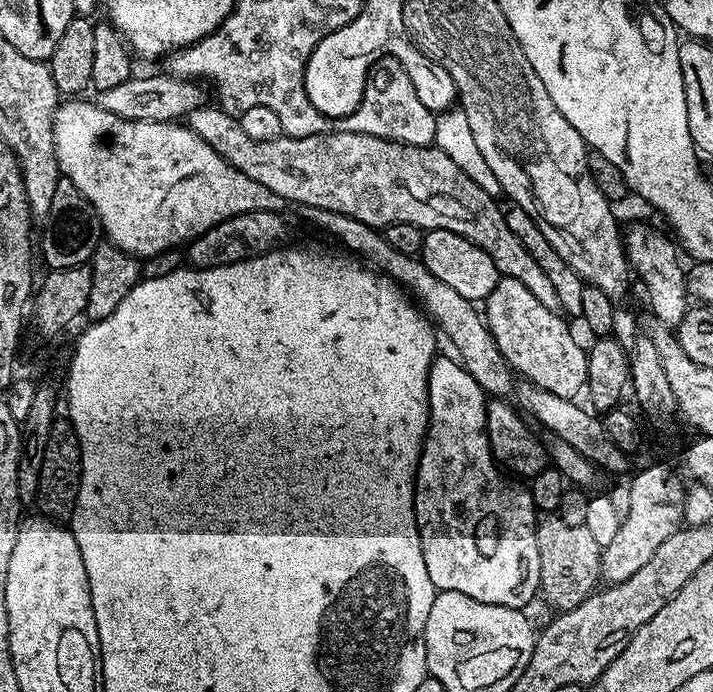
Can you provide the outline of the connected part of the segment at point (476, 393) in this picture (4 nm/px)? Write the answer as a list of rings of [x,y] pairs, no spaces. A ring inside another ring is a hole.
[[[437,355],[428,371],[428,433],[424,436],[424,445],[420,451],[420,461],[416,467],[416,485],[414,486],[414,514],[416,524],[420,527],[420,541],[422,542],[422,558],[426,562],[426,574],[430,574],[430,582],[441,592],[458,590],[458,594],[470,594],[470,598],[478,598],[478,602],[497,604],[507,608],[527,609],[527,604],[532,599],[537,599],[540,591],[540,563],[538,562],[538,542],[536,541],[536,518],[538,509],[532,503],[532,495],[524,488],[515,488],[507,484],[500,477],[501,469],[495,460],[492,459],[492,447],[486,434],[486,410],[488,400],[486,394],[470,378],[470,374],[459,359],[451,355]]]

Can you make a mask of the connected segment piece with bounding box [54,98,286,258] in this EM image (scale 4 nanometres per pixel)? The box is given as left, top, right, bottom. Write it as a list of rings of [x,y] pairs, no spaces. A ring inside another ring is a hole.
[[[88,98],[65,99],[57,108],[54,118],[54,150],[60,163],[61,173],[67,180],[74,182],[74,186],[78,186],[78,190],[82,190],[82,194],[86,194],[90,206],[94,206],[94,210],[98,214],[103,235],[111,243],[119,246],[122,251],[137,258],[147,258],[159,252],[165,252],[167,248],[187,245],[206,230],[218,226],[218,222],[229,220],[238,214],[247,212],[283,213],[285,211],[286,202],[283,198],[274,194],[274,190],[266,190],[266,186],[262,186],[262,182],[254,182],[254,178],[246,178],[246,174],[242,174],[242,170],[230,166],[230,162],[226,162],[222,158],[222,154],[218,154],[218,150],[214,150],[214,146],[210,146],[210,142],[202,142],[202,138],[198,138],[198,134],[194,134],[192,128],[180,122],[150,122],[149,120],[118,118],[118,114],[110,114],[110,110],[102,110],[99,103],[92,101],[91,104],[90,101],[84,99]]]

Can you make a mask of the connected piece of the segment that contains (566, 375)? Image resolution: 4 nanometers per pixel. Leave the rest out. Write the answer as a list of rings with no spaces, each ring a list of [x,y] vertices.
[[[501,276],[499,282],[490,290],[490,294],[482,301],[482,315],[488,325],[490,334],[498,346],[498,350],[506,358],[509,368],[517,377],[523,378],[527,383],[541,388],[550,394],[556,394],[558,398],[567,400],[579,397],[582,389],[587,385],[587,360],[588,353],[585,345],[580,345],[572,337],[572,332],[561,319],[560,312],[551,312],[522,286],[516,278]]]

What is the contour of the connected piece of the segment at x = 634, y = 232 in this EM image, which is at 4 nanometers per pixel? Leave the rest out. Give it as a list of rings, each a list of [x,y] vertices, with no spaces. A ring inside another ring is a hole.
[[[632,224],[629,228],[625,227],[622,239],[624,254],[628,257],[628,267],[635,275],[636,272],[640,275],[640,280],[644,283],[644,292],[648,295],[648,304],[656,315],[655,319],[665,326],[680,324],[688,313],[690,297],[686,268],[685,265],[680,265],[681,253],[677,245],[671,239],[668,241],[660,233],[654,232],[648,224]]]

